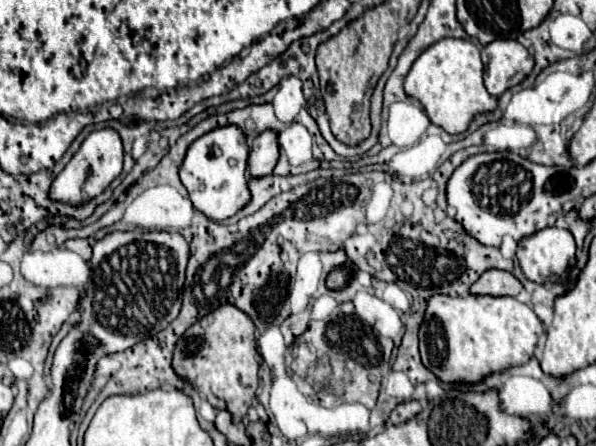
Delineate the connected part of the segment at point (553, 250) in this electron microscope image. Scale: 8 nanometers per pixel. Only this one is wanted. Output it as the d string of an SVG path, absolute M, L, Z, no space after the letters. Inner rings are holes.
M551 226L523 238L517 246L517 260L531 282L543 284L549 276L563 276L575 265L576 249L569 230Z

